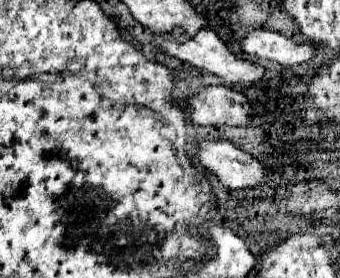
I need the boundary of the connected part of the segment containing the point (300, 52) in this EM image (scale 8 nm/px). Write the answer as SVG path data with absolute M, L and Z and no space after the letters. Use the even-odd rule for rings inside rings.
M251 29L241 41L241 45L247 55L271 59L281 63L283 67L293 67L315 57L315 49L311 43L297 43L275 31Z

